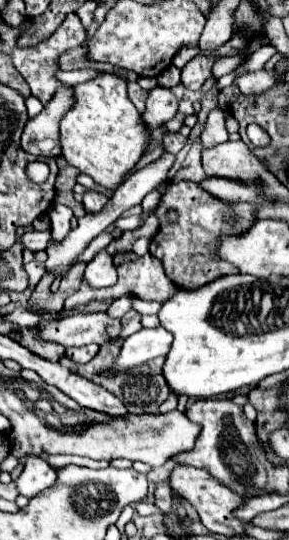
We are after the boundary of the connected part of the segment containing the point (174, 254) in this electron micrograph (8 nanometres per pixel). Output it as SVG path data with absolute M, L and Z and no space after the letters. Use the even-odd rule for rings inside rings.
M177 181L171 183L167 193L161 199L161 205L155 213L161 221L159 233L153 237L151 255L155 255L163 267L167 277L181 289L199 289L211 279L239 273L239 269L227 261L219 261L219 255L211 251L215 243L219 243L219 235L239 235L239 231L247 231L251 223L255 223L255 211L251 207L231 207L213 195L207 195L199 183L191 181ZM167 211L177 211L177 221L167 221Z

